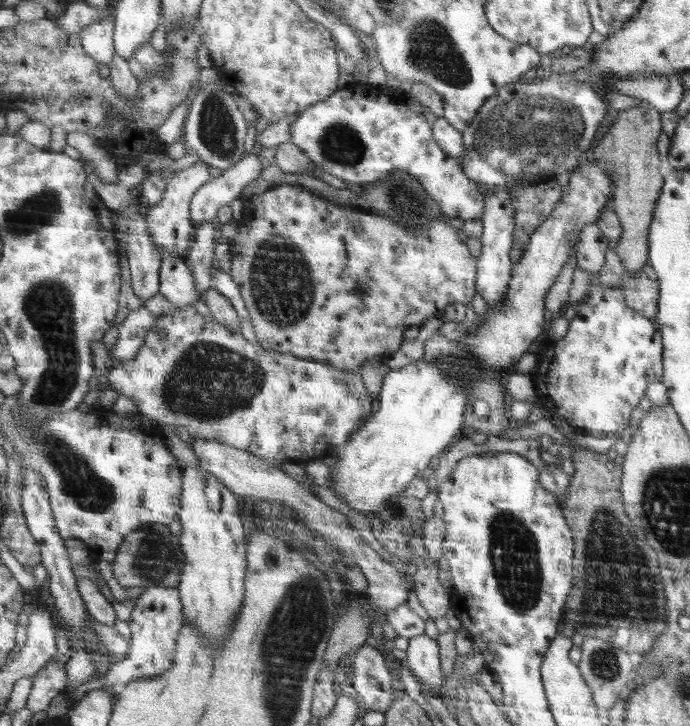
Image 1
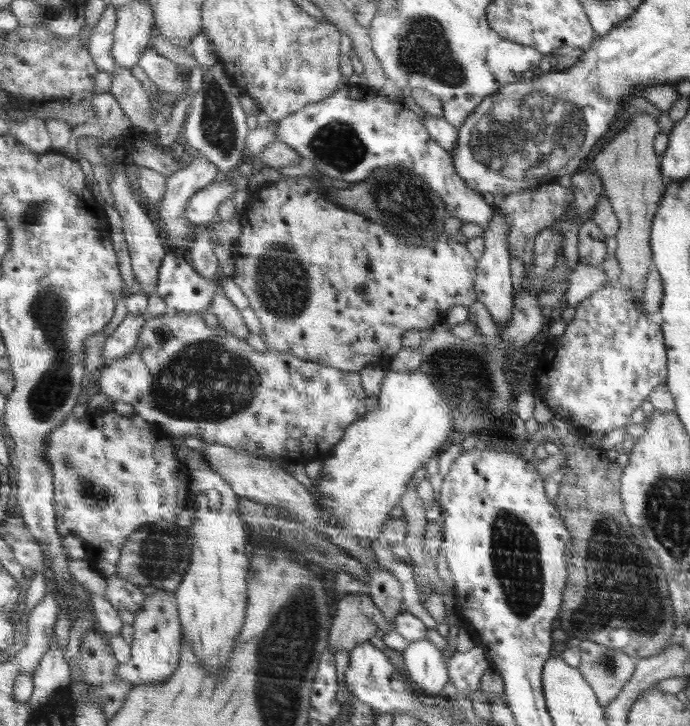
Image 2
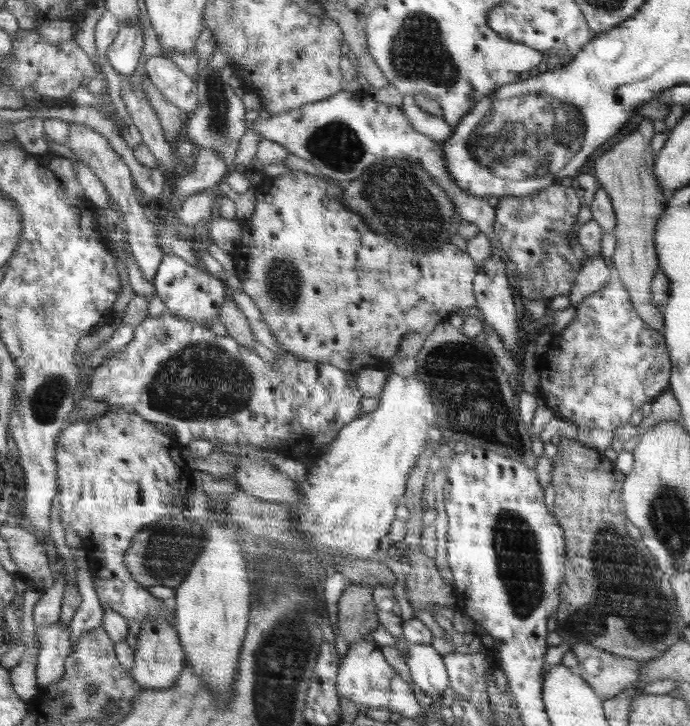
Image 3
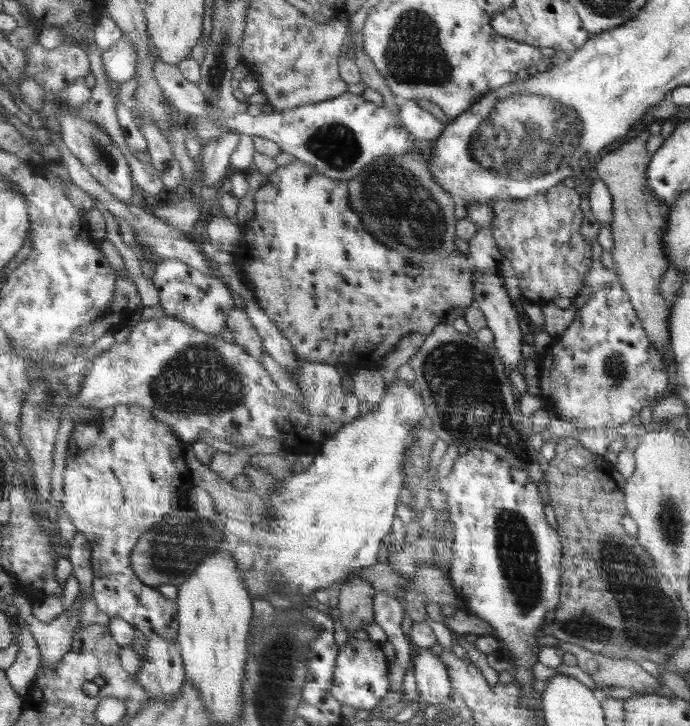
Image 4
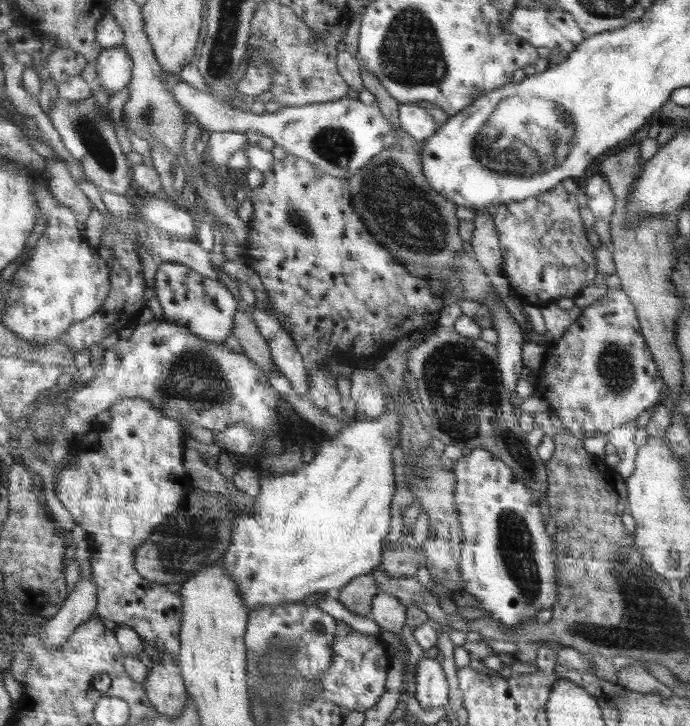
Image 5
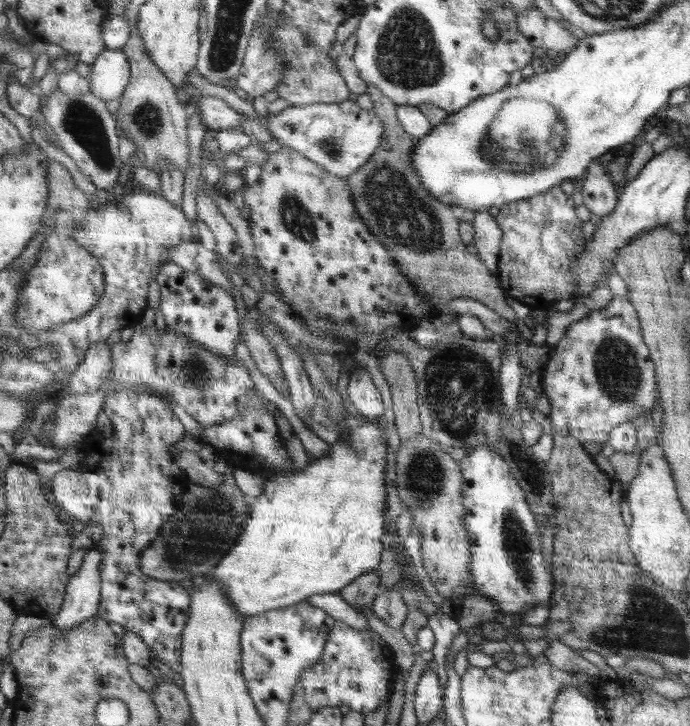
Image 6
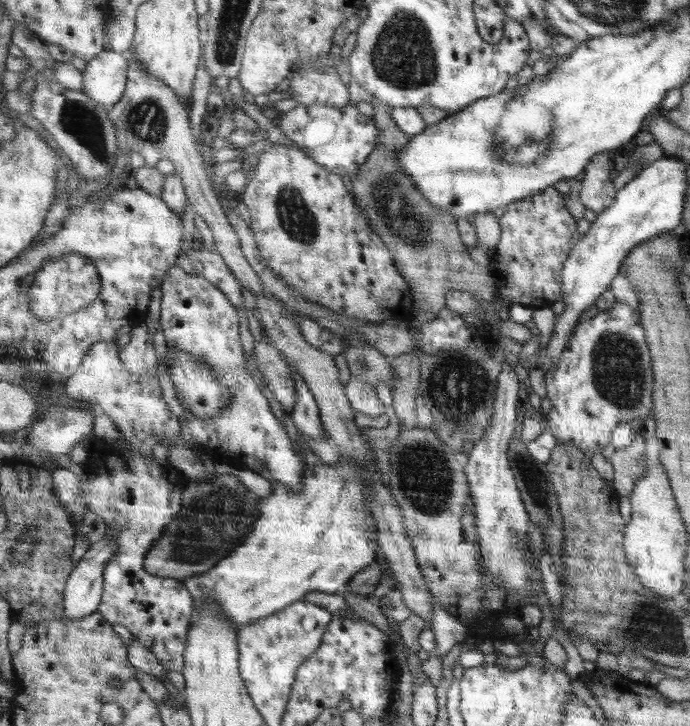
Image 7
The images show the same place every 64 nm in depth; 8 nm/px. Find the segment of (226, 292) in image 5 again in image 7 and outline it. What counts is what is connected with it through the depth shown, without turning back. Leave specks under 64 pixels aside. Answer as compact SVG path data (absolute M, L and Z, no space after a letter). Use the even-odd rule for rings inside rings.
M175 266L167 272L163 284L159 286L163 292L161 298L161 330L167 340L167 346L177 352L189 352L201 364L205 362L219 384L229 388L231 406L223 410L217 418L199 418L185 404L181 404L187 416L187 422L181 422L179 442L189 442L193 446L225 450L233 454L247 454L249 460L255 458L251 466L253 472L261 474L269 482L287 484L295 492L303 492L303 480L307 468L303 460L295 454L289 436L281 428L277 416L269 408L269 400L259 390L259 384L249 376L245 366L245 346L239 336L239 314L233 300L227 292L219 290L205 276L189 274L181 266Z

